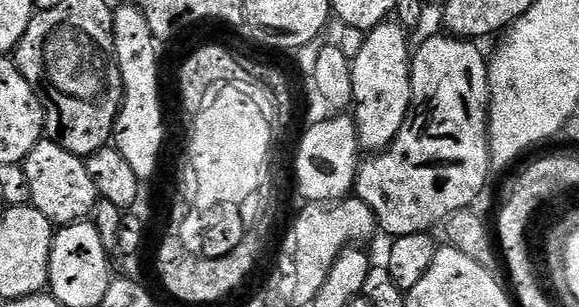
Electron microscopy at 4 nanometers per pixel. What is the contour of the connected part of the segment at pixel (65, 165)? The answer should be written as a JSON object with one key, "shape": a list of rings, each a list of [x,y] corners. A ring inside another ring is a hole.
{"shape":[[[44,137],[27,154],[22,164],[29,181],[30,206],[45,213],[56,228],[82,223],[94,216],[95,207],[100,201],[99,190],[97,185],[93,185],[93,177],[89,177],[89,169],[80,156],[61,149],[61,145]]]}

